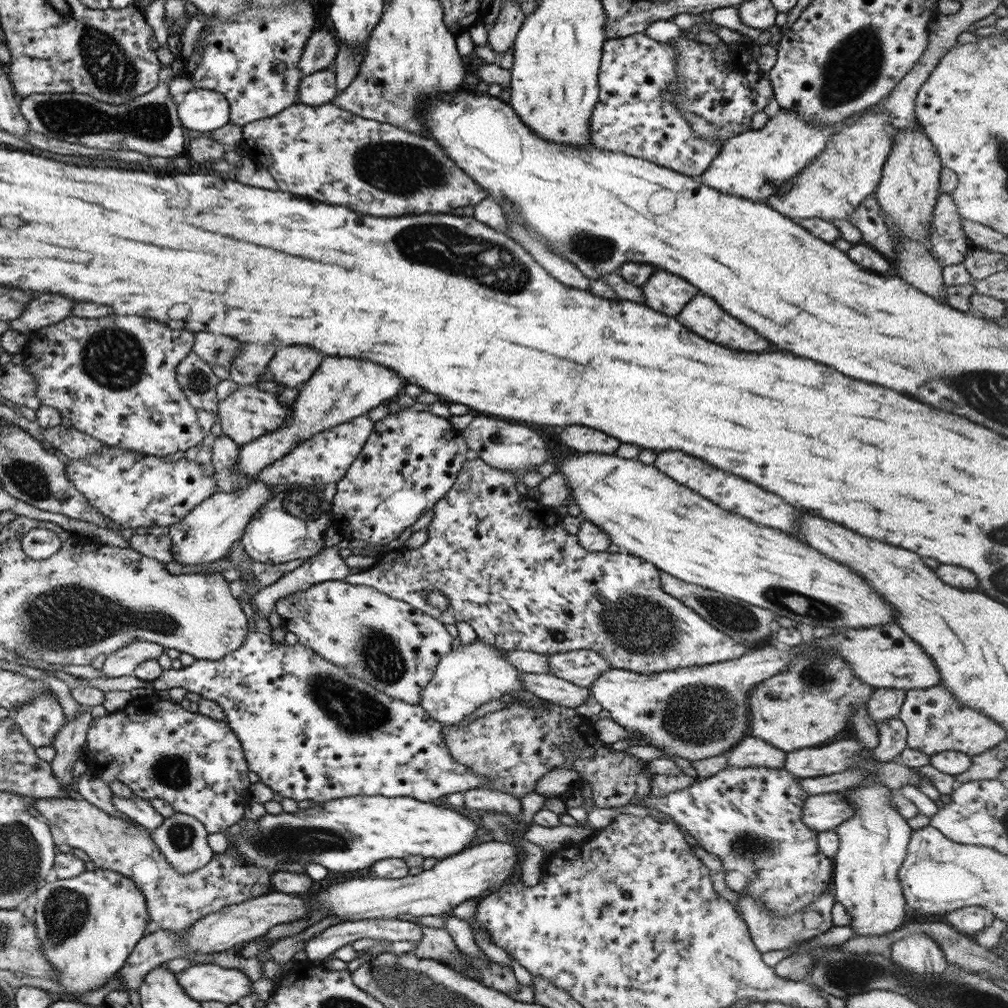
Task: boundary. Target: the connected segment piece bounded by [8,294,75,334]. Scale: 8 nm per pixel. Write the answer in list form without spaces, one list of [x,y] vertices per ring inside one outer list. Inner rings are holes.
[[[41,294],[26,305],[20,316],[8,321],[9,329],[30,334],[38,328],[55,324],[68,317],[74,305],[75,302],[65,298],[65,296]]]

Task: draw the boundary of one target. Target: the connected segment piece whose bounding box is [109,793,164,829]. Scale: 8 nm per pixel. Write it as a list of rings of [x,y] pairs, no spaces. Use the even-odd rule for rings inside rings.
[[[109,793],[109,802],[111,802],[111,806],[113,806],[117,812],[125,814],[125,817],[130,820],[135,820],[135,823],[141,825],[144,829],[157,828],[164,819],[163,816],[149,804],[148,800],[135,795],[125,798]]]

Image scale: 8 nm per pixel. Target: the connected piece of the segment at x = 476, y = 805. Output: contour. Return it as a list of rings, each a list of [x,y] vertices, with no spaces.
[[[475,789],[463,791],[463,804],[469,810],[481,810],[486,812],[500,812],[507,814],[511,818],[516,818],[521,814],[521,803],[519,798],[509,793],[495,791],[495,789]]]

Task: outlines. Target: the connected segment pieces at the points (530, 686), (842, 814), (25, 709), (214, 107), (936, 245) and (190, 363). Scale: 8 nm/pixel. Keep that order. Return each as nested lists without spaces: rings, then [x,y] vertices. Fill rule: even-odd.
[[[520,672],[523,688],[537,698],[564,708],[577,709],[589,698],[589,689],[580,687],[551,673]]]
[[[841,793],[809,795],[801,808],[801,821],[817,832],[834,829],[853,816],[853,805]]]
[[[49,694],[35,696],[28,704],[17,709],[11,718],[20,728],[20,734],[35,749],[51,747],[66,720],[55,696]]]
[[[205,88],[189,89],[176,100],[177,118],[184,130],[210,132],[229,122],[225,96]]]
[[[938,193],[932,212],[929,240],[931,250],[937,255],[937,262],[942,267],[962,263],[972,248],[959,218],[950,193]]]
[[[189,351],[188,356],[176,367],[176,381],[181,391],[194,409],[203,409],[217,414],[218,400],[215,386],[219,378],[215,377],[210,366]]]

